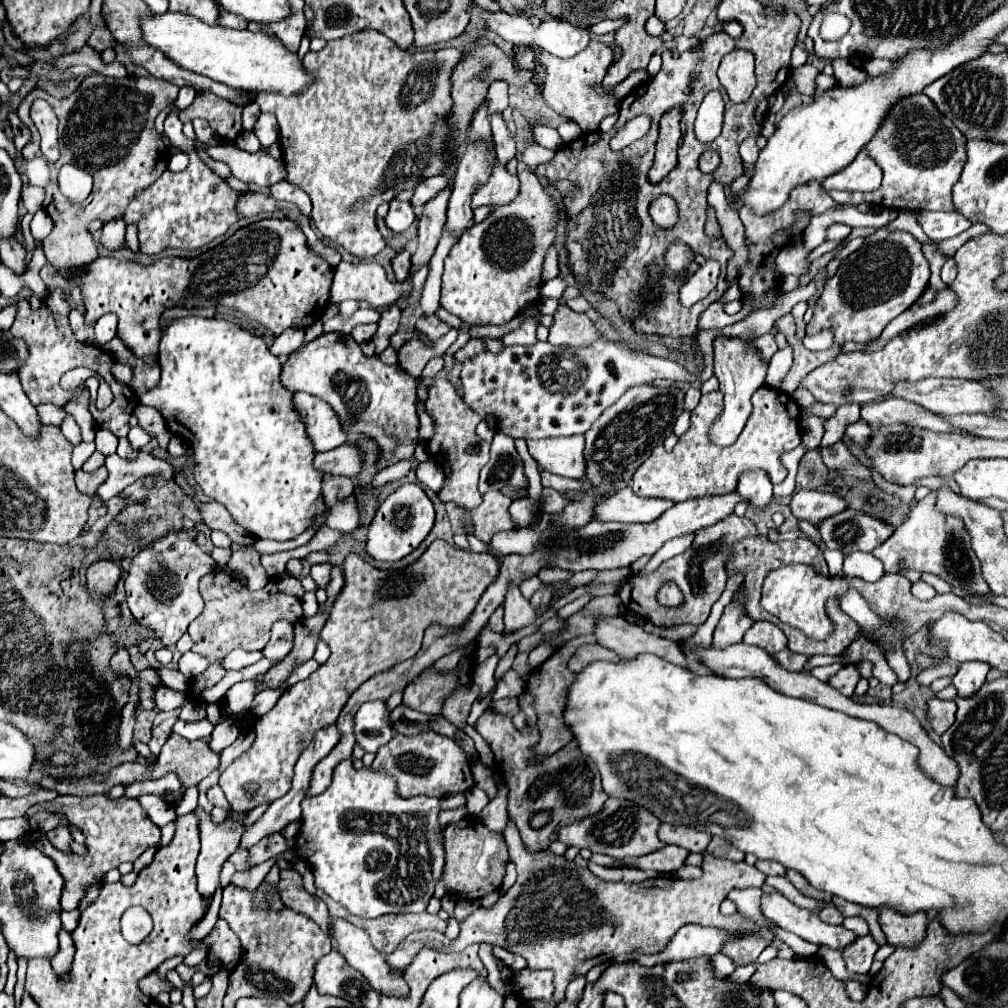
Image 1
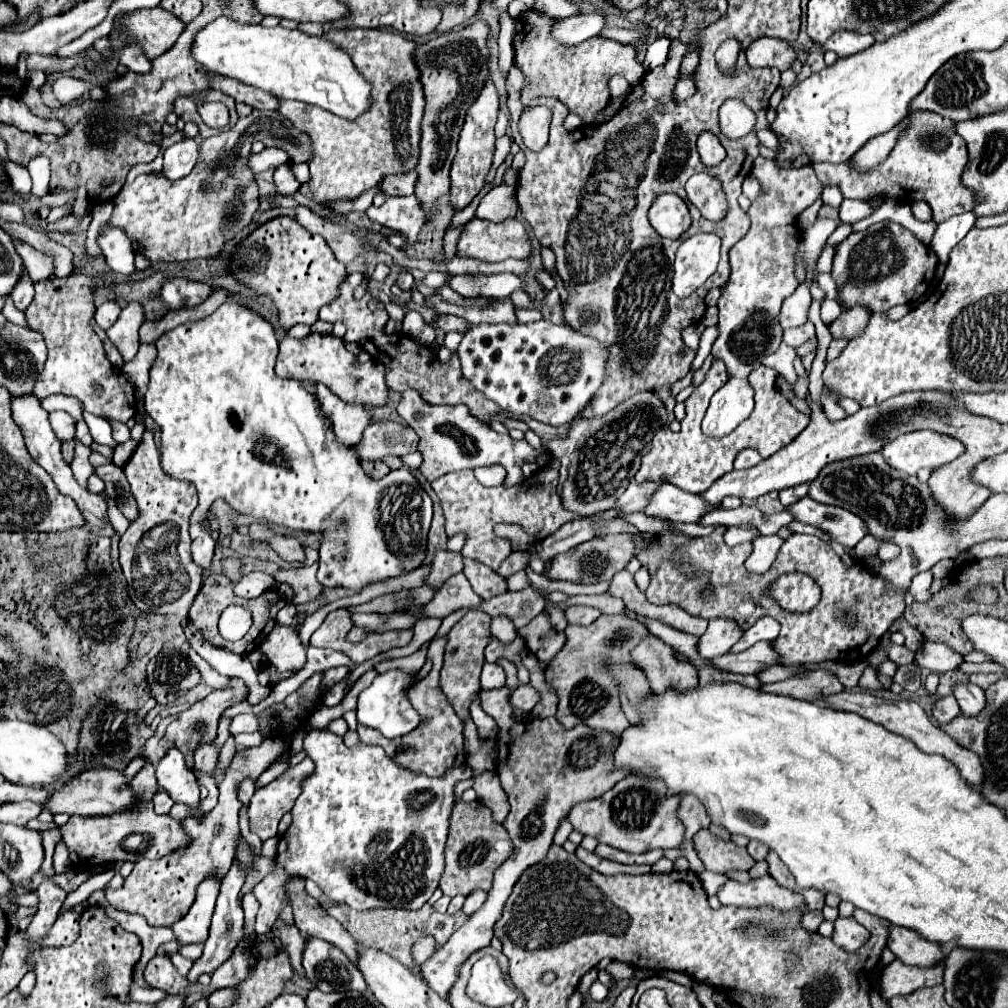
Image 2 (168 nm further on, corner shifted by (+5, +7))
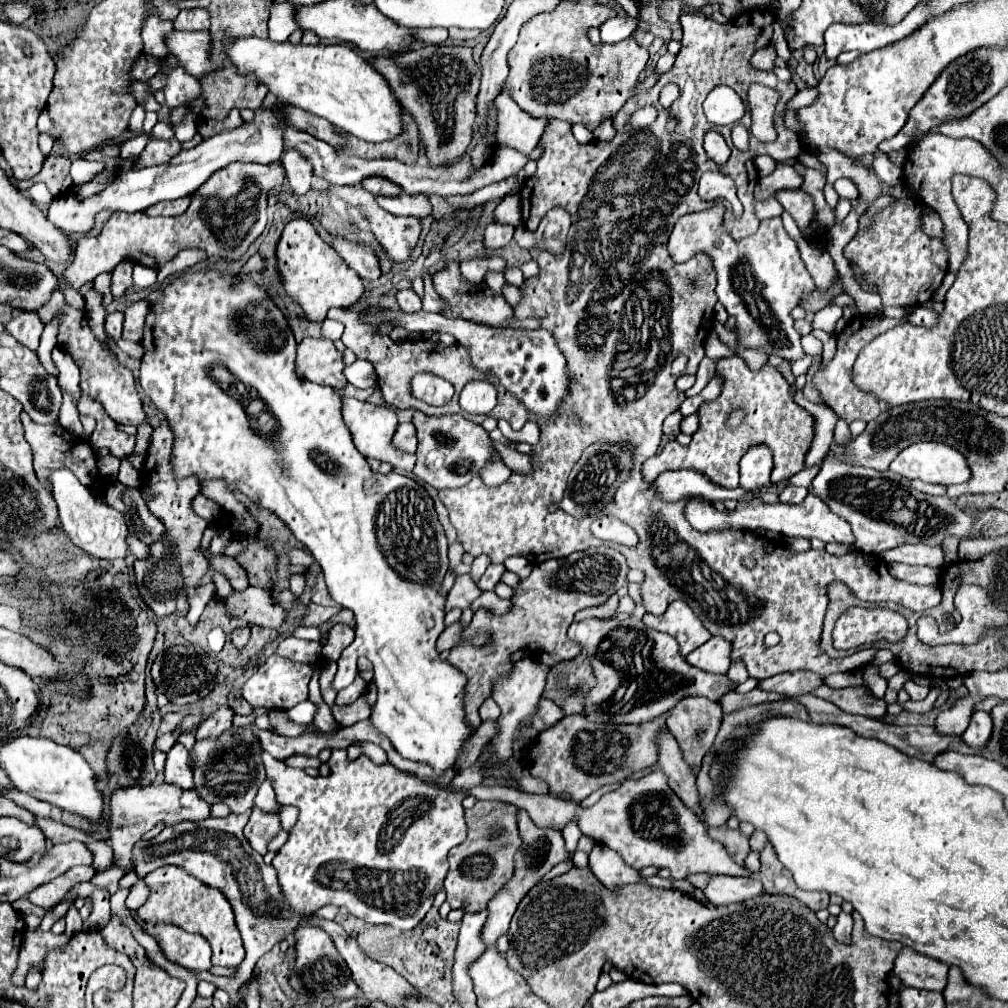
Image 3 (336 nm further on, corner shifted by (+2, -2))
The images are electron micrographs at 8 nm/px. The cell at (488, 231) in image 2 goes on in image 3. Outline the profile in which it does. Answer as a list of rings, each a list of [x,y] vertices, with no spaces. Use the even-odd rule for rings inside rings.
[[[492,222],[492,224],[486,228],[486,240],[484,240],[486,248],[492,248],[492,250],[504,248],[504,246],[513,239],[514,231],[514,226]]]

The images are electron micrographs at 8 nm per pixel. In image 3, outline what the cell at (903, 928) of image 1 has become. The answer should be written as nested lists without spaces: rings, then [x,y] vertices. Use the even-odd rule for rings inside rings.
[[[904,948],[894,962],[894,974],[906,988],[942,992],[948,980],[948,964],[916,954],[912,948]]]

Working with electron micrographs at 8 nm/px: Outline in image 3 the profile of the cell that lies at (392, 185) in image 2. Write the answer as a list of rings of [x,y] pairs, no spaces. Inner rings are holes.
[[[372,176],[372,178],[364,178],[364,182],[360,182],[364,190],[368,190],[370,194],[374,196],[396,196],[400,194],[400,186],[396,186],[394,182],[388,182],[386,178],[380,178],[380,176]]]

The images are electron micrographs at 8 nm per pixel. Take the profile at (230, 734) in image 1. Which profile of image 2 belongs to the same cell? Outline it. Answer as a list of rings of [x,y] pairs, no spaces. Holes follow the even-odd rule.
[[[237,715],[231,719],[229,723],[229,733],[237,735],[237,733],[251,733],[251,731],[259,731],[259,721],[257,715]]]

